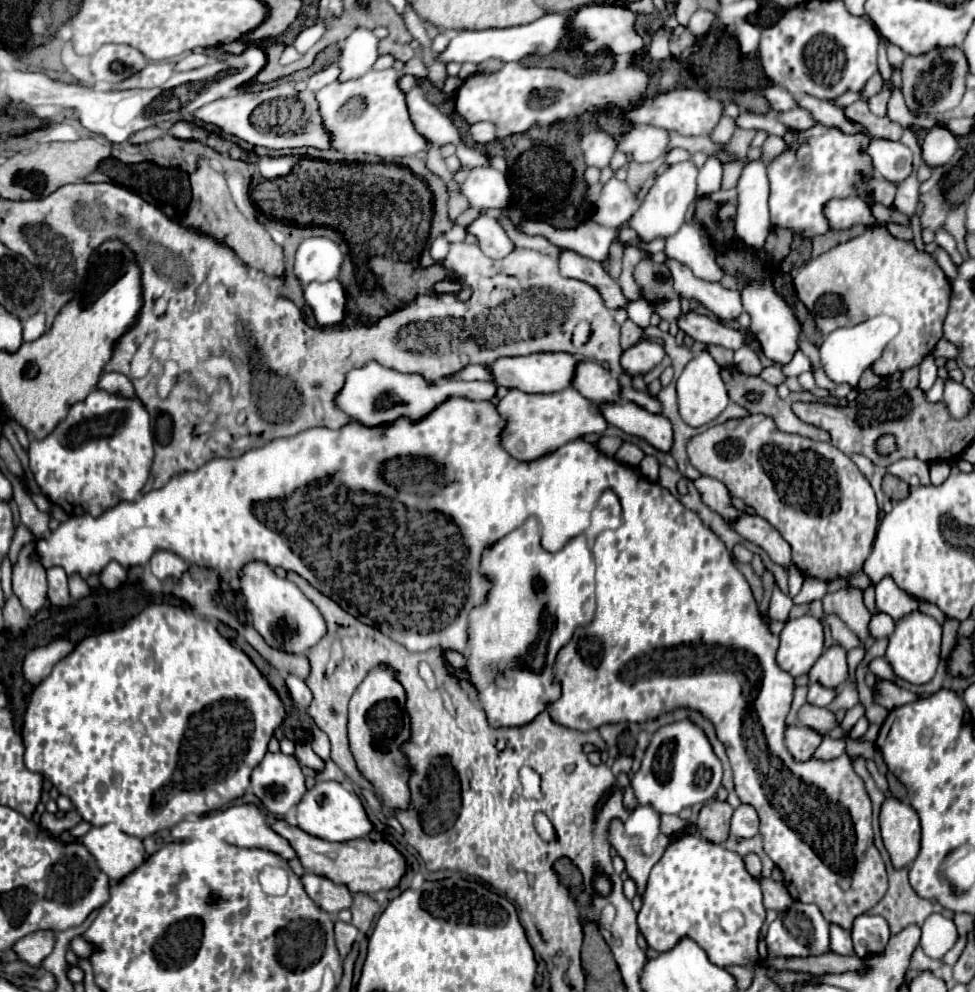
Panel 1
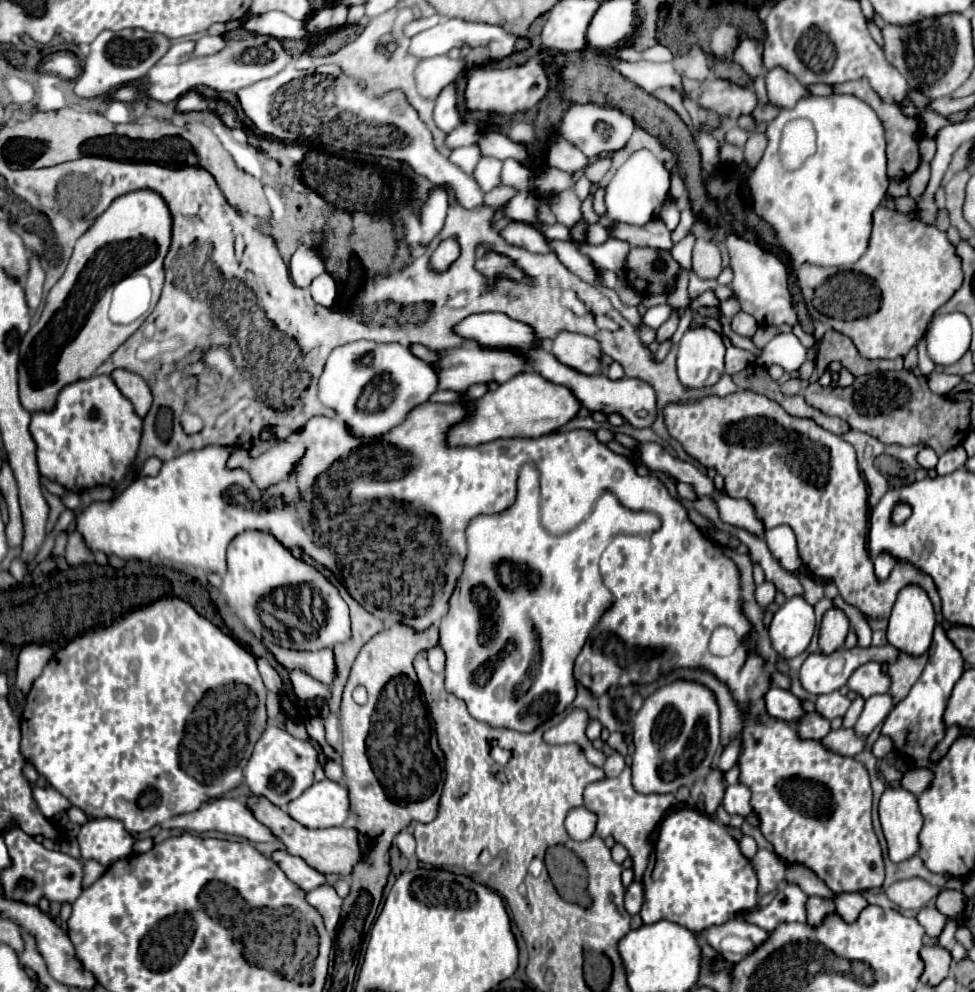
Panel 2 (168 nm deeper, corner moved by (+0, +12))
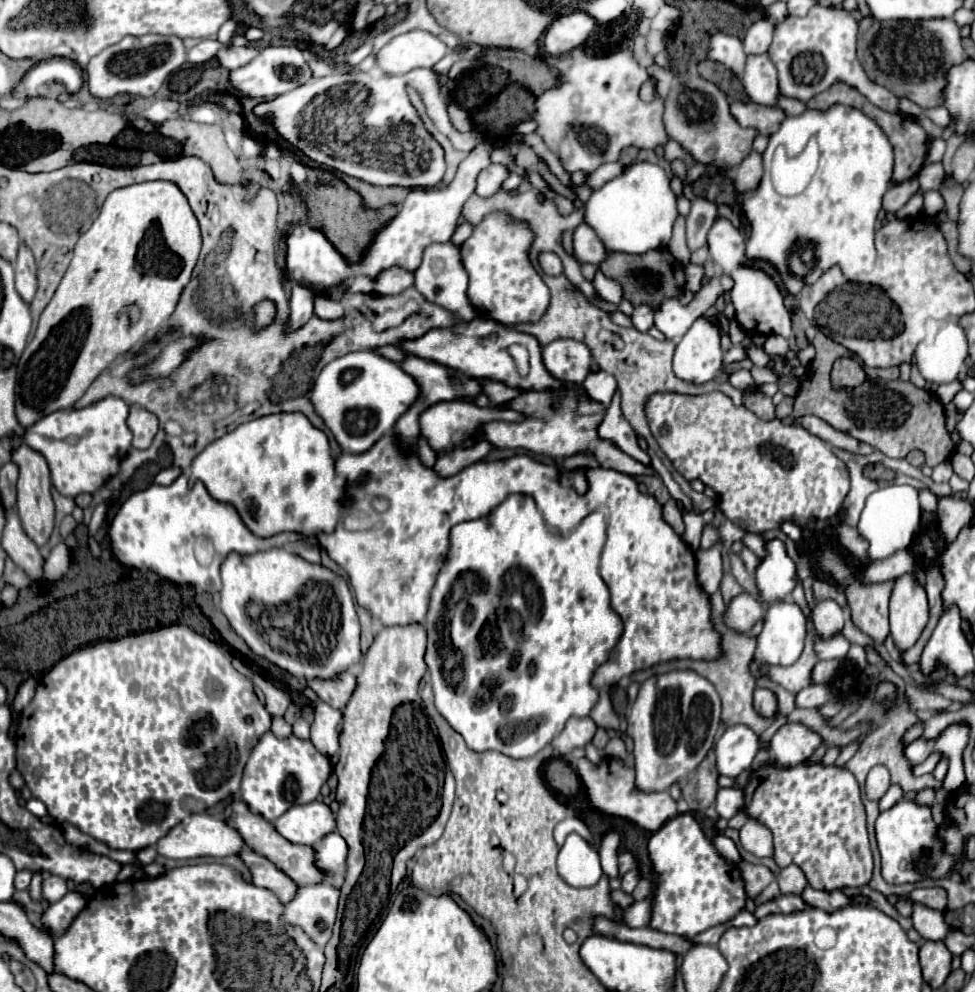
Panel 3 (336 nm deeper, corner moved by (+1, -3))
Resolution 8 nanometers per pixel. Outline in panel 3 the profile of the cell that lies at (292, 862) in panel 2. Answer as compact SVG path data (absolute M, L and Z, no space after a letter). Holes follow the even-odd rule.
M243 847L237 855L249 867L253 885L273 891L281 899L281 903L289 903L295 897L297 885L283 871L279 871L269 859L253 853L249 847Z

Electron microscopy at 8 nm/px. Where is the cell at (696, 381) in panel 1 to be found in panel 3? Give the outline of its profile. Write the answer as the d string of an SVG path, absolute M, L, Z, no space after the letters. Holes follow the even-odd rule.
M699 317L675 347L675 375L697 385L715 379L723 359L719 335L719 327L711 323L709 317Z

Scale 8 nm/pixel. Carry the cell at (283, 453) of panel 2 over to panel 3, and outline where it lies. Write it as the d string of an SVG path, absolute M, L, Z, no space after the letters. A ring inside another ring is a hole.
M273 413L237 425L231 433L209 443L191 463L191 477L203 481L209 495L235 507L241 521L257 537L273 537L283 531L303 535L309 547L317 547L317 535L333 533L341 511L349 505L345 481L335 473L327 435L301 413Z

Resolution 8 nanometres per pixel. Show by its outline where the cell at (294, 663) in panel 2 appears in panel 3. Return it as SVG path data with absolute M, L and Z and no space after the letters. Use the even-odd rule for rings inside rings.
M345 671L343 675L339 675L337 679L331 679L331 681L311 679L305 683L319 695L319 699L323 703L331 705L333 709L343 709L357 687L357 679L355 679L353 671Z

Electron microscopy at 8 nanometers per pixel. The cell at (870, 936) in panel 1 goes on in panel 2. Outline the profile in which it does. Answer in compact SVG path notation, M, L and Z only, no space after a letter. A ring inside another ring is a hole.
M852 892L852 894L840 894L840 896L834 900L834 904L836 904L838 914L840 914L846 922L854 922L856 916L858 916L858 912L862 912L862 908L866 908L868 902L866 902L866 898L864 898L862 894Z

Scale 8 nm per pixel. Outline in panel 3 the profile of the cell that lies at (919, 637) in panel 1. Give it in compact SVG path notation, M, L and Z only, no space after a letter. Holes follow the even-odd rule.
M913 573L897 577L889 601L891 637L895 639L895 645L901 651L913 647L921 631L925 629L927 619L929 619L929 607L923 585L913 577Z

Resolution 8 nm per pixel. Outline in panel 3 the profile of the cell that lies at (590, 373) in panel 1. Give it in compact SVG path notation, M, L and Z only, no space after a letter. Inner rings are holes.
M557 339L543 347L543 365L545 369L563 383L581 385L591 371L591 351L585 343L575 339Z

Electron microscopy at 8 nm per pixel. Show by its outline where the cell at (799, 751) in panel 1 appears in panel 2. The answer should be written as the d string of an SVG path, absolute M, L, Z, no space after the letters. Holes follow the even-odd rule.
M772 686L764 698L766 698L766 712L772 718L786 722L786 720L794 720L794 716L802 716L802 712L804 712L800 700L788 690L780 690L780 688Z

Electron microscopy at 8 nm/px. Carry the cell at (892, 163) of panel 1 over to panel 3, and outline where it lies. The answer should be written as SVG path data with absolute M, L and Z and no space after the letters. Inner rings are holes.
M767 53L747 57L741 81L743 81L743 87L753 103L775 105L779 87L777 87L775 65L771 63Z

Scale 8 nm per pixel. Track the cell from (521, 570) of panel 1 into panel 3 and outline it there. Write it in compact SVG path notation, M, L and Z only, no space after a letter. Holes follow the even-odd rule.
M523 493L509 495L501 505L497 505L487 517L457 523L449 533L449 555L441 571L437 573L431 597L429 597L429 611L425 617L423 627L427 629L427 651L425 663L431 671L431 685L435 695L437 711L447 719L447 723L465 739L467 747L473 751L499 751L513 759L523 759L535 755L547 743L557 737L569 717L587 717L599 699L599 689L591 685L593 673L599 665L605 663L609 651L615 647L617 639L621 637L623 623L617 613L611 611L609 605L609 589L599 575L599 559L607 539L607 521L601 511L589 513L579 527L575 527L567 535L559 535L549 531L541 511L537 509L533 497Z

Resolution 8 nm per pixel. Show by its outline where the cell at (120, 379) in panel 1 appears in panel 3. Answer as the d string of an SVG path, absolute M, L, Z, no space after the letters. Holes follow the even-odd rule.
M131 407L127 423L129 423L129 429L133 433L131 445L135 449L147 449L159 431L159 419L141 407Z

